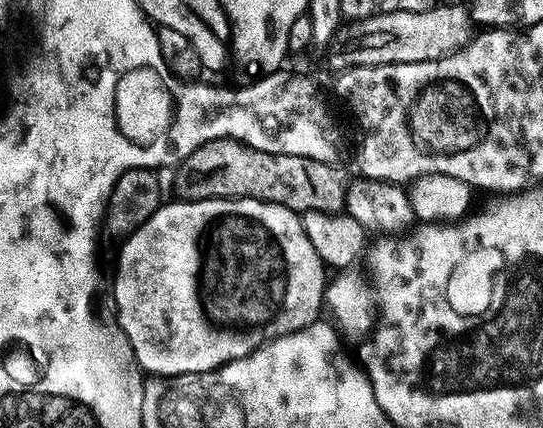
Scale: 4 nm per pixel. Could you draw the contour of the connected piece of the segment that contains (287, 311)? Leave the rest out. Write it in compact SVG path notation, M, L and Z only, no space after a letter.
M194 199L172 202L161 205L145 224L120 244L122 247L121 256L117 259L117 276L113 279L113 299L117 302L117 319L121 322L118 323L119 329L129 338L133 356L142 372L153 377L203 373L222 367L239 357L247 357L256 347L261 347L280 335L295 333L318 322L320 315L317 314L323 311L325 301L327 266L304 231L302 216L298 212L258 199Z

